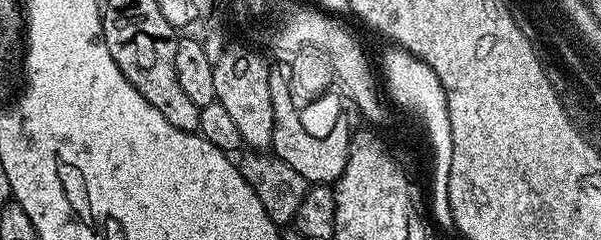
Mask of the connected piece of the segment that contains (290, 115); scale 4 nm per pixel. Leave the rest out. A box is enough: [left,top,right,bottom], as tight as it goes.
[268,71,353,184]

